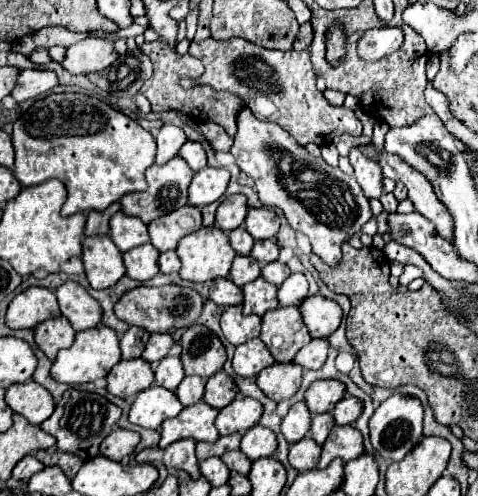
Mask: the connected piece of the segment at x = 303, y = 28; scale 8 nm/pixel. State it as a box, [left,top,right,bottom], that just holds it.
[293,24,313,50]

